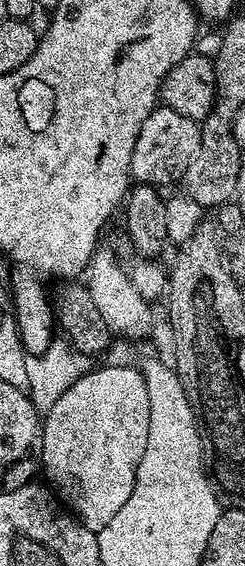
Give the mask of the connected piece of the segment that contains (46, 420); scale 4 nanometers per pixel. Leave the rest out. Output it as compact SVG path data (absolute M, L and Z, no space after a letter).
M106 364L103 366L104 368L98 370L94 368L87 371L87 374L81 377L76 384L72 384L71 388L68 388L67 392L64 392L64 395L56 400L56 404L45 413L42 420L42 437L44 438L44 447L46 448L46 451L43 452L43 456L46 458L44 464L48 465L48 472L50 472L52 480L54 480L56 486L58 486L55 491L57 498L69 508L70 512L74 514L82 526L94 533L100 532L106 524L110 523L110 520L114 518L116 512L118 512L128 501L128 498L130 498L136 480L137 466L144 454L144 448L147 447L148 428L151 422L150 397L148 396L147 382L143 377L141 369L133 365L112 366Z

